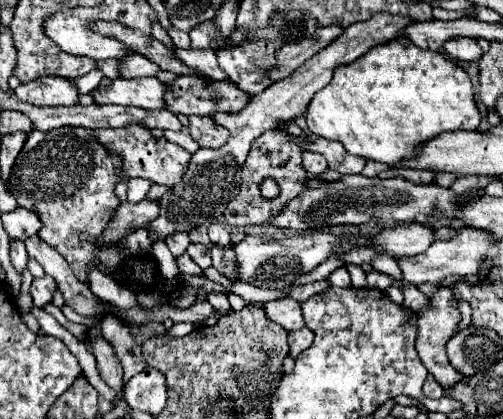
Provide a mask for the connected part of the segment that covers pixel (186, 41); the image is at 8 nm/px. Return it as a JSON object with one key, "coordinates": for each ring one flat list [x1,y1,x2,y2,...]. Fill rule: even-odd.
{"coordinates":[[170,28,168,36,170,36,170,40,174,42,176,48,190,48,190,38,188,38,186,32,180,32,178,28]]}

